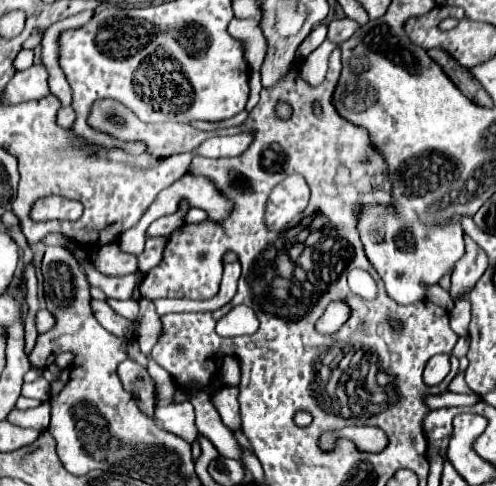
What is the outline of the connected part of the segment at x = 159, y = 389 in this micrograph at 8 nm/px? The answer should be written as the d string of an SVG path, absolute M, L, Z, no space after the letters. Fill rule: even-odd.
M153 359L149 361L147 371L149 371L149 375L153 375L153 379L155 379L157 401L171 399L173 393L176 391L176 384L173 383L173 377L171 377L165 369L161 369Z

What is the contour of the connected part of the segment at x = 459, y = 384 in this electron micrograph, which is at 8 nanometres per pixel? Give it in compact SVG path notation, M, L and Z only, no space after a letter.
M459 371L459 373L453 377L453 381L449 383L447 391L451 391L451 393L471 393L471 391L469 391L469 387L465 385L465 379L463 379L463 371Z

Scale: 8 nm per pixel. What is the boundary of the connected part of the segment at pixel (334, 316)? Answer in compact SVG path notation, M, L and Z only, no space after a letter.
M333 301L327 305L323 317L317 321L317 331L321 333L334 333L349 319L349 307L343 301Z

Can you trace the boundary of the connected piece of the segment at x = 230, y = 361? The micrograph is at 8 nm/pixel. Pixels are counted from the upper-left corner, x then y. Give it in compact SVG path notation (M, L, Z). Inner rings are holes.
M223 357L223 365L219 369L219 379L223 385L239 385L239 363L233 357Z

